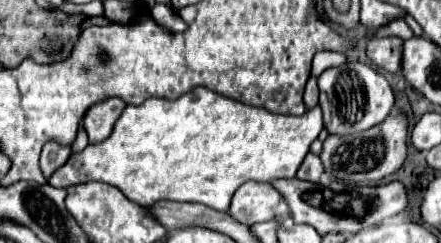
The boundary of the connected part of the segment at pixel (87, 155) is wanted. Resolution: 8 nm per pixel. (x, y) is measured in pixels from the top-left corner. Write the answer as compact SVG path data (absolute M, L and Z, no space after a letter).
M193 87L177 99L151 97L141 105L127 105L117 119L113 133L107 141L87 145L81 153L73 155L63 167L59 167L49 185L69 187L87 181L103 181L115 185L127 195L127 199L139 205L153 205L159 199L169 201L195 201L217 211L227 211L231 195L247 181L269 183L281 177L295 177L311 143L323 129L319 105L307 109L303 115L279 115L263 107L245 105L229 99L221 93L209 91L207 87Z

